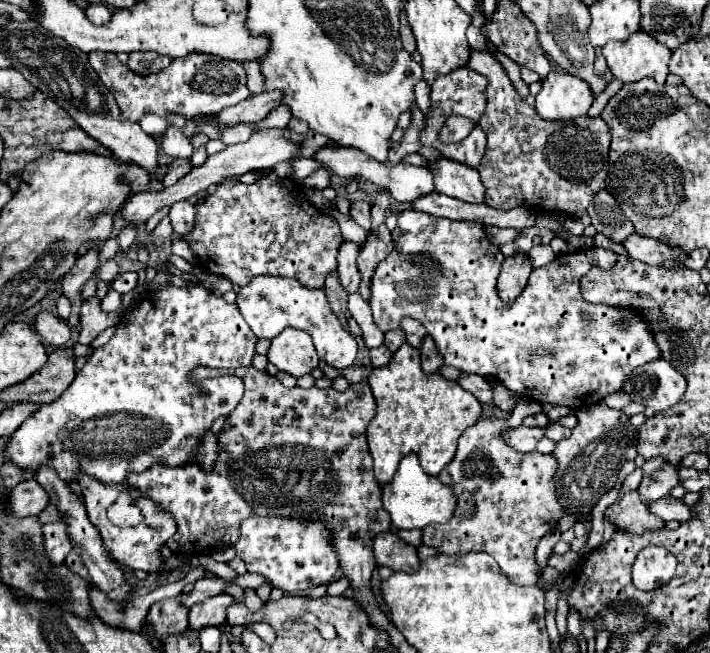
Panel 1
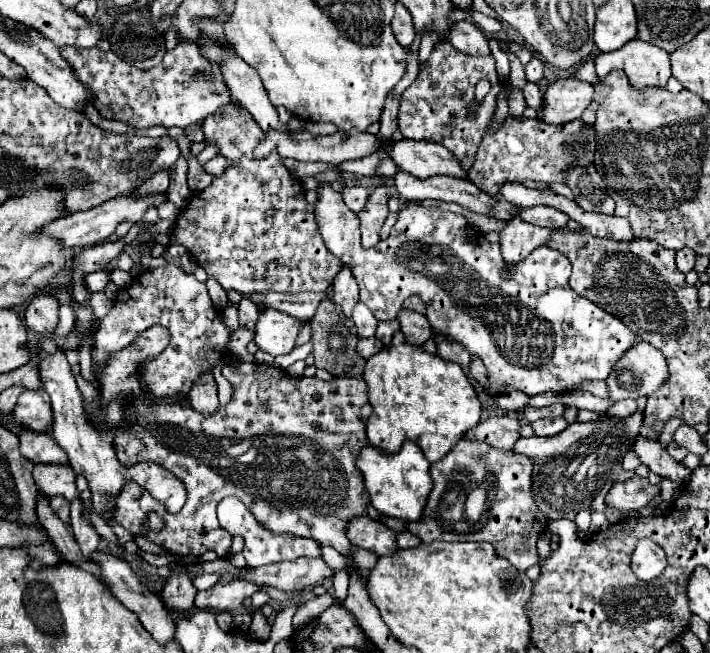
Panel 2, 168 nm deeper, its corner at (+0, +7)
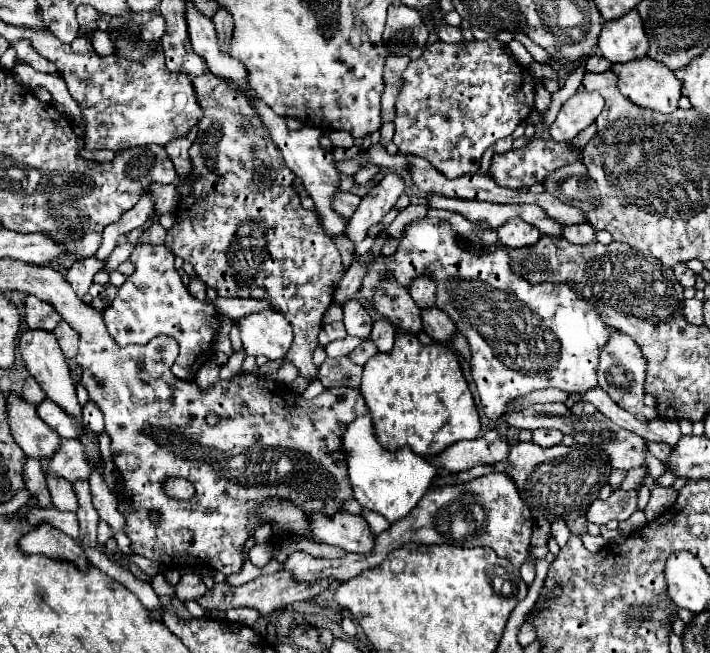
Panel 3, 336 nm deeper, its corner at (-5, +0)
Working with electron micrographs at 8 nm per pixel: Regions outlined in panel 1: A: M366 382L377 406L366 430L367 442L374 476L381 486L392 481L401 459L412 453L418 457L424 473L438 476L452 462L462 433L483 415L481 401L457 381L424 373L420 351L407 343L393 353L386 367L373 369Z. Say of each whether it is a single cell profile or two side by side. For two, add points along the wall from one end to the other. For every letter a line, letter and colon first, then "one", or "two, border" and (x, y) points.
A: one

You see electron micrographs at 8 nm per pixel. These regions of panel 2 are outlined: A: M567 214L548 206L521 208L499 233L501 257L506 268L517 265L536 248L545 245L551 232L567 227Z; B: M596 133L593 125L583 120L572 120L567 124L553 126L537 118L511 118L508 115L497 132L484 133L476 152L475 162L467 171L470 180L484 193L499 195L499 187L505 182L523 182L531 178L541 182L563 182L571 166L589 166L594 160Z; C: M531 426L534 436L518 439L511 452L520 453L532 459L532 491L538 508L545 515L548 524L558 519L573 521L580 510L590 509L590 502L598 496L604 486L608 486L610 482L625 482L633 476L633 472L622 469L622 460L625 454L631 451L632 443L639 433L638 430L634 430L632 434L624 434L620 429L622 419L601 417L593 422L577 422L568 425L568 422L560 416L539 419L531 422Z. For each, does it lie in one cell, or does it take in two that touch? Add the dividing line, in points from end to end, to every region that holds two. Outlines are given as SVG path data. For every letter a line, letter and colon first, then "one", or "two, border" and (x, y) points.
A: two, border (515, 216), (532, 224), (553, 230)
B: one
C: two, border (568, 426), (554, 435), (534, 435)

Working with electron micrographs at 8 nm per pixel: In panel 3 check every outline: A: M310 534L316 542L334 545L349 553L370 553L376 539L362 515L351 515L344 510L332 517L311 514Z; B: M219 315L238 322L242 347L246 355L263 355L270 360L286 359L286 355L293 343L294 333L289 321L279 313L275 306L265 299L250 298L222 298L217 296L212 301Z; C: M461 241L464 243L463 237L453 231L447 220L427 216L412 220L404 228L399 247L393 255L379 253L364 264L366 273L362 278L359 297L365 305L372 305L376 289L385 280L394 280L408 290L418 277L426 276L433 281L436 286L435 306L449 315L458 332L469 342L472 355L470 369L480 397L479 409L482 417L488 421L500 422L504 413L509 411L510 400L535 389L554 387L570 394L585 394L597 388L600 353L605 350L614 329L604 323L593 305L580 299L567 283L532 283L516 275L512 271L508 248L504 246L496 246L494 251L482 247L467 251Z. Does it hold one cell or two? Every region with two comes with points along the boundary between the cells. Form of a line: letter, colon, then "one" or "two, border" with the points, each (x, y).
A: one
B: two, border (276, 310), (265, 309), (261, 312), (240, 317), (238, 321)
C: one

